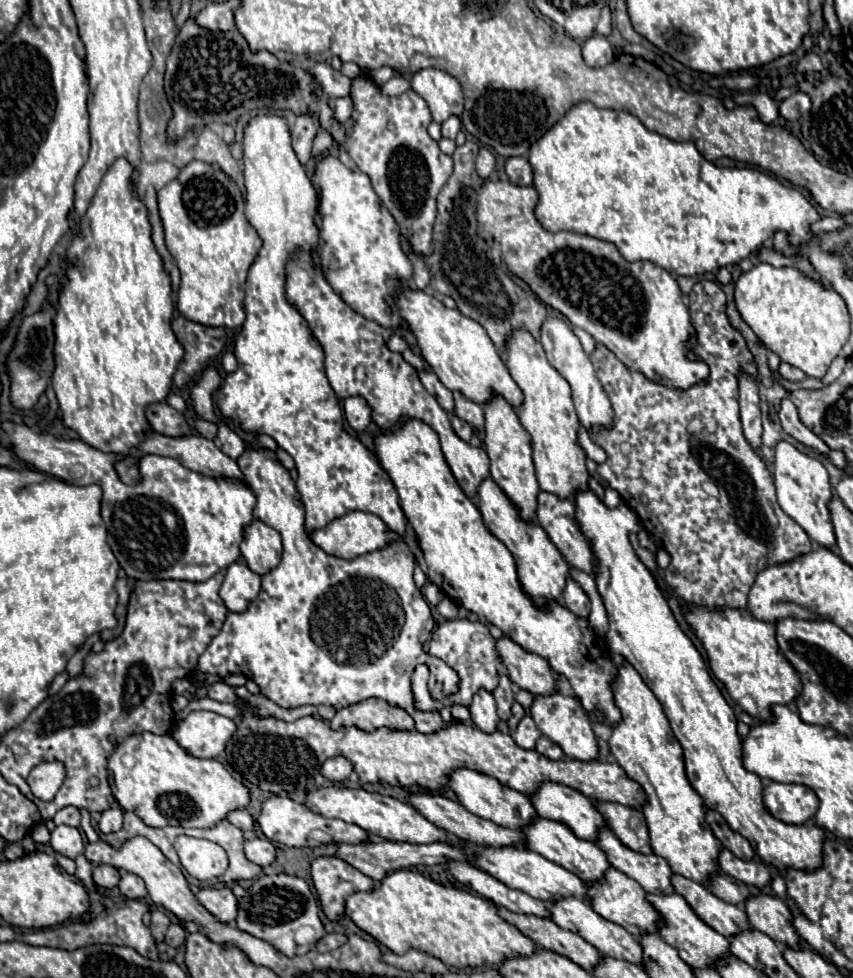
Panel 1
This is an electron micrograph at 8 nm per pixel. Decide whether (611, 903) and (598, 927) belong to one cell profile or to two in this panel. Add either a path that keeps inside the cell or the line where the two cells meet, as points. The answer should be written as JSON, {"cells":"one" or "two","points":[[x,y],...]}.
{"cells":"two","points":[[590,903],[592,908],[602,918],[622,926],[624,930],[627,930],[638,939]]}

